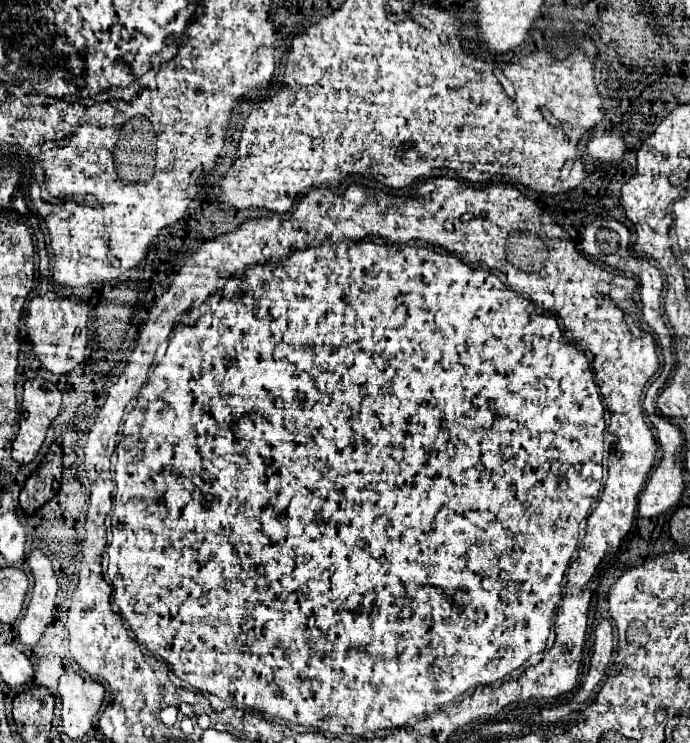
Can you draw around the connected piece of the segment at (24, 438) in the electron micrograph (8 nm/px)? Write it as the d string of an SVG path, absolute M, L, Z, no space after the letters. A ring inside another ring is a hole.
M31 378L23 386L23 410L25 414L19 420L19 432L13 442L13 460L31 462L43 440L49 424L55 420L61 408L61 390L45 380Z

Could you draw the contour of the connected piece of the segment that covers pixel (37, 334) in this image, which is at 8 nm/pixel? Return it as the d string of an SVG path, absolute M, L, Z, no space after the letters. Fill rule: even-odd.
M55 290L37 294L27 308L27 338L33 342L33 352L41 364L53 374L71 372L83 358L87 348L87 320L91 304L77 296L59 296Z

